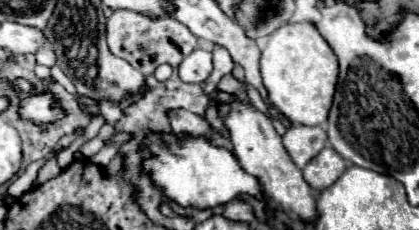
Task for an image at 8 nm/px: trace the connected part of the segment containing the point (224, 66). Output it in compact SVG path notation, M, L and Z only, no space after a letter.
M214 45L212 55L214 55L214 71L212 71L212 75L206 79L206 85L204 85L204 91L206 91L206 93L212 93L214 87L218 85L218 81L220 81L224 75L228 75L228 73L232 71L232 67L234 67L234 61L232 61L230 53L228 53L224 47Z

